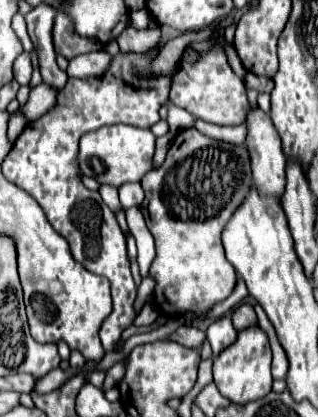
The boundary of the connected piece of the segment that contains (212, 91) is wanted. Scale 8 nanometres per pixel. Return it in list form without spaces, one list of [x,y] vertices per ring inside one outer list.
[[[230,17],[222,19],[216,27],[216,31],[212,33],[210,41],[210,49],[208,51],[198,51],[198,59],[196,63],[184,63],[176,75],[172,77],[172,89],[170,89],[170,99],[186,109],[188,113],[192,113],[194,117],[214,123],[214,125],[240,125],[244,123],[244,115],[248,113],[248,99],[246,99],[246,89],[244,83],[240,81],[240,77],[232,71],[232,67],[228,65],[228,57],[222,49],[222,45],[218,43],[218,39],[222,37],[224,29],[232,23]]]

